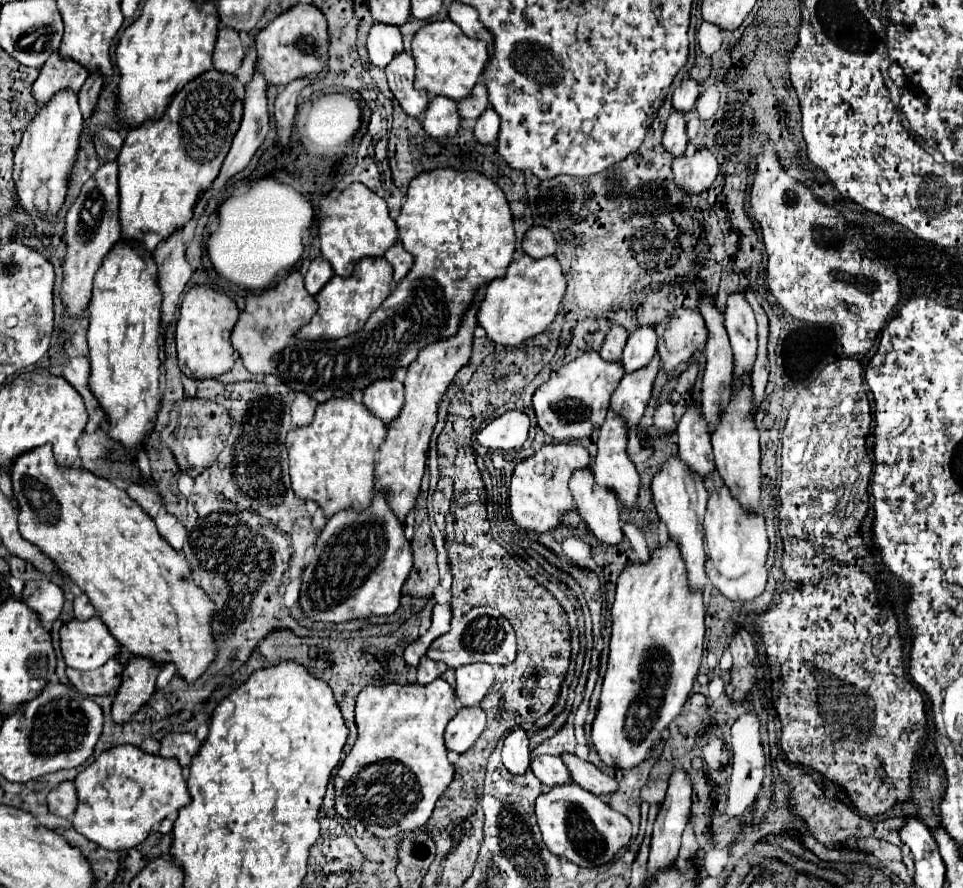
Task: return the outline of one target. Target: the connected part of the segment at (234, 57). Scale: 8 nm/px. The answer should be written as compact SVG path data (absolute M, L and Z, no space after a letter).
M221 28L217 32L215 54L213 54L215 70L233 74L241 66L241 60L243 60L243 46L239 34L231 28Z

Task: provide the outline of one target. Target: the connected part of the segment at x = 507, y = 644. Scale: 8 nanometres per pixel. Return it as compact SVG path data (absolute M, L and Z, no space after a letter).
M491 606L471 608L467 614L451 620L451 630L447 634L439 636L431 644L431 648L427 650L427 658L435 660L435 662L441 660L449 668L475 664L475 662L487 662L487 664L493 664L493 666L495 664L505 666L505 664L511 664L517 658L515 630L507 622L507 618L503 618L503 614L499 614L499 610L495 610Z

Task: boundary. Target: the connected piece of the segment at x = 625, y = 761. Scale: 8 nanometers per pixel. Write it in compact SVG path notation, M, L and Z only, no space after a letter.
M671 538L667 540L665 546L659 546L657 550L651 552L647 562L639 562L639 564L631 564L627 566L619 580L617 580L617 594L615 594L615 602L611 608L611 616L613 616L613 634L611 634L611 652L609 652L609 664L607 664L607 674L603 680L603 688L601 688L601 704L593 722L593 744L601 756L601 760L607 766L617 766L623 770L629 770L637 764L641 764L649 752L649 748L655 744L655 738L661 736L661 732L681 714L683 704L687 702L687 696L693 688L699 664L701 664L701 650L703 650L703 636L705 636L705 602L703 602L703 592L695 592L689 582L687 582L687 570L685 570L685 562L679 554L679 546L675 546L675 542L671 542Z

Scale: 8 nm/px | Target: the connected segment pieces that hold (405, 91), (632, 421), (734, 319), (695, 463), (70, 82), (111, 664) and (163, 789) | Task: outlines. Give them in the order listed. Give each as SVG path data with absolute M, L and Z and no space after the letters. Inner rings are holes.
M401 52L389 62L389 66L385 68L385 74L387 74L389 88L395 100L399 102L399 106L405 110L405 114L413 118L421 118L421 114L429 104L429 96L427 92L417 90L413 86L413 78L415 78L413 56L407 52Z
M655 354L651 366L643 366L643 370L635 370L631 374L625 374L617 386L617 390L611 396L611 410L621 414L629 426L637 426L645 406L651 398L651 386L661 368L659 354Z
M733 292L727 298L725 328L735 356L735 374L741 376L751 372L757 350L757 324L755 324L753 308L739 292Z
M689 406L681 416L677 426L677 444L681 460L697 474L705 476L715 468L707 420L699 406Z
M55 52L41 68L41 74L33 84L33 96L39 104L43 104L63 88L71 88L77 92L87 76L89 74L87 70L83 70L83 66L79 66L77 62L63 62L63 58L59 58L59 52Z
M111 658L107 664L91 672L79 672L75 668L67 668L67 678L85 696L109 696L115 694L115 690L119 688L121 672L123 666L115 658Z
M131 744L117 746L117 748L103 752L89 768L85 768L83 772L77 774L75 786L73 786L73 782L63 782L55 790L51 790L47 796L47 806L55 816L69 818L71 814L75 814L71 820L73 828L79 834L83 834L87 840L91 840L107 850L125 850L125 848L133 848L133 846L141 844L149 836L149 832L155 824L159 824L171 812L177 812L179 808L187 806L189 802L191 802L191 798L189 798L187 782L181 774L179 762L175 758L161 758L161 756L145 754L143 750L139 750ZM75 788L77 788L77 798L79 798L77 812L75 812Z

